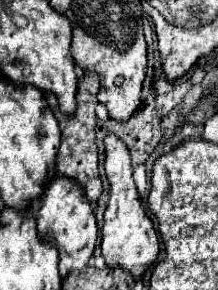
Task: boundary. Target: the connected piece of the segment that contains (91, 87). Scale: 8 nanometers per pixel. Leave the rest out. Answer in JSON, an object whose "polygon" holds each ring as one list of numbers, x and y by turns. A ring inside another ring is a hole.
{"polygon":[[84,71,84,75,78,81,78,91,76,91,76,113,74,115,64,115,58,107,58,99,54,93,46,93,46,101,54,113,54,117,58,119,58,123,62,125,62,143,60,143,60,151,56,155,56,169,60,175,72,177,76,181,82,183,82,187,86,189,86,195,90,201,96,201,102,193,102,181,100,181,100,171,98,171,98,147,96,147,96,113,94,107,98,103,96,99,96,91,98,91,98,75,94,71]]}

